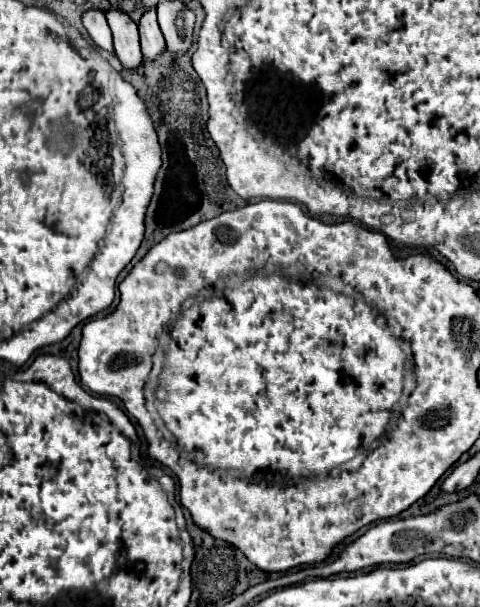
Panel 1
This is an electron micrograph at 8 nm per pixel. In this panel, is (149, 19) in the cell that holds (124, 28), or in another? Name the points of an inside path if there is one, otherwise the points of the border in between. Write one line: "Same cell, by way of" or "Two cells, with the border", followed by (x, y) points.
Two cells, with the border (137, 22), (137, 25), (139, 26), (139, 39), (141, 44), (141, 51), (143, 54), (143, 59), (145, 61)

